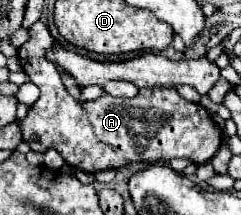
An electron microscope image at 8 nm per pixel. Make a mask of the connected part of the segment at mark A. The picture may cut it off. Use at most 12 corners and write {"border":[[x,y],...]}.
{"border":[[36,21],[18,49],[40,89],[32,151],[86,173],[214,157],[222,133],[174,89],[78,103]]}

